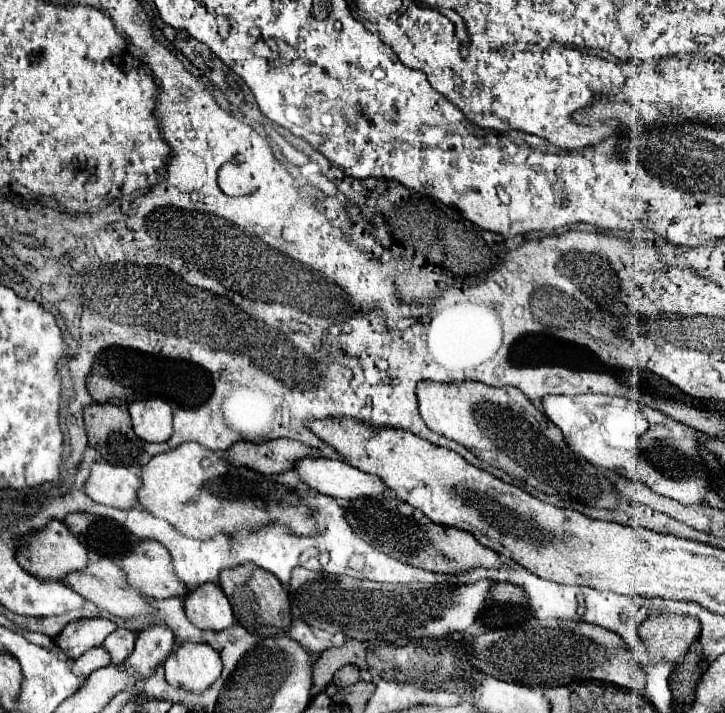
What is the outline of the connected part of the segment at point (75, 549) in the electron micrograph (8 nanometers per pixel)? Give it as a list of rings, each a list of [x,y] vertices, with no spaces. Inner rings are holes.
[[[50,521],[44,531],[24,537],[24,543],[20,545],[16,557],[26,573],[32,573],[34,577],[40,577],[44,581],[64,581],[68,573],[76,573],[88,567],[88,551],[60,521]]]

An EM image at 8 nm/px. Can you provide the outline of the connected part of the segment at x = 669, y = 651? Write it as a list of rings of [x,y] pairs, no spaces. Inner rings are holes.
[[[662,615],[648,617],[640,625],[640,639],[650,663],[680,661],[700,635],[700,623],[694,617]]]

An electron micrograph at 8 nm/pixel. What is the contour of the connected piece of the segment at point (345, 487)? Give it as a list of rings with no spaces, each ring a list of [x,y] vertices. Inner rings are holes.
[[[318,457],[318,459],[302,459],[296,463],[294,471],[304,479],[304,483],[308,483],[312,489],[316,489],[318,493],[330,495],[334,499],[346,499],[346,501],[356,501],[356,499],[384,499],[384,497],[392,497],[392,491],[388,491],[388,487],[384,485],[384,481],[380,481],[376,475],[368,475],[344,461],[332,461],[326,457]]]

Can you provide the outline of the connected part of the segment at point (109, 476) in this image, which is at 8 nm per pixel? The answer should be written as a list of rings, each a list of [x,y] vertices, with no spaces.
[[[94,463],[92,473],[84,485],[84,491],[88,493],[90,499],[94,499],[100,505],[108,507],[118,507],[118,509],[132,509],[138,505],[138,493],[140,489],[140,477],[134,475],[130,469],[122,465],[110,465],[110,463]]]

